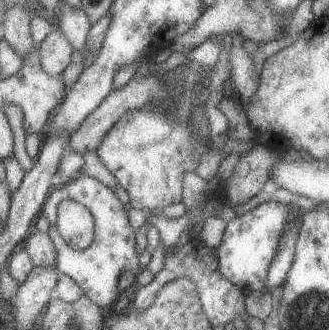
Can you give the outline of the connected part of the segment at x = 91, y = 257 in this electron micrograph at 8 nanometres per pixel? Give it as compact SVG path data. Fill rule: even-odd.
M80 176L80 178L65 185L54 187L45 202L42 214L50 222L48 234L58 249L59 262L57 266L61 274L70 275L74 280L77 280L84 290L84 295L94 299L102 308L112 306L121 295L119 289L120 274L126 270L138 273L143 268L141 256L138 256L138 250L136 250L137 229L132 228L125 204L116 196L116 192L96 178ZM66 199L81 202L95 216L96 238L92 246L87 249L76 250L72 248L59 229L57 223L59 206Z

